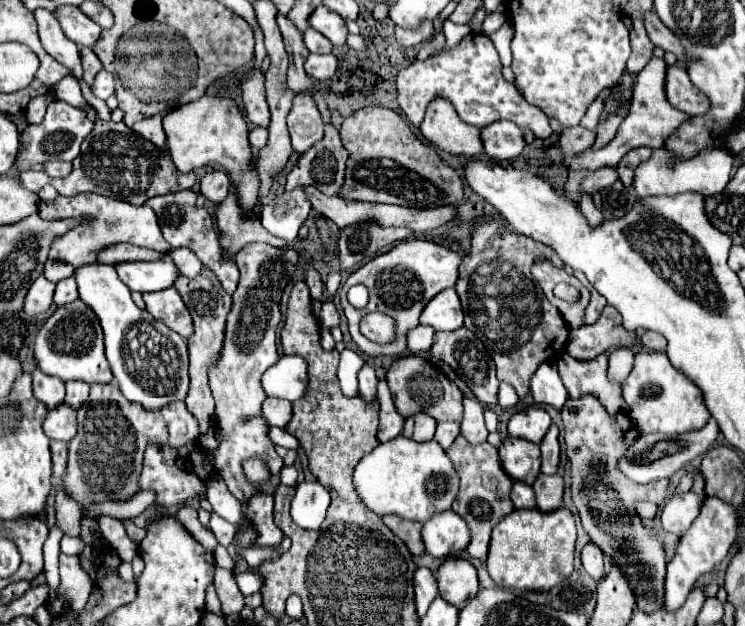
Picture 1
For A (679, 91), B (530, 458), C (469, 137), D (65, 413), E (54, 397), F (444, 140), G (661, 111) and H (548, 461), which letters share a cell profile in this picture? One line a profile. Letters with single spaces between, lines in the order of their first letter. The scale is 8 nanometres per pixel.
A
B
C F
D
E
G
H

